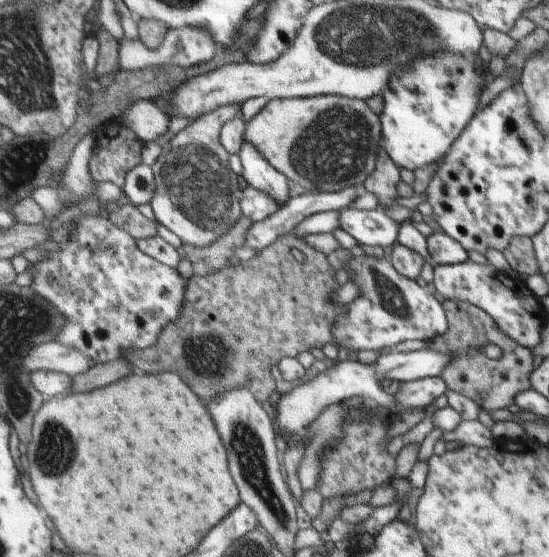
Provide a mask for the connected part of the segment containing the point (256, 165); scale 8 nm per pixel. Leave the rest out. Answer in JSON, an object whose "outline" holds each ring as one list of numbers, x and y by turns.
{"outline":[[242,142,242,151,238,153,245,181,249,186,269,194,278,204,285,205,289,199,289,183,286,174,276,170,269,161,263,159,249,142]]}

